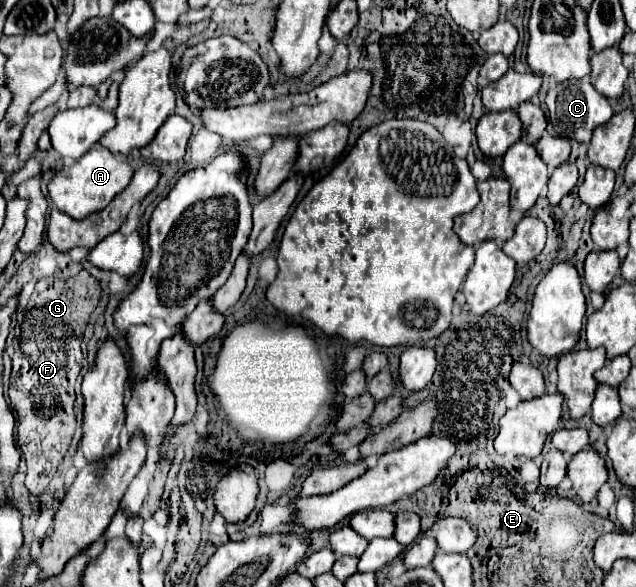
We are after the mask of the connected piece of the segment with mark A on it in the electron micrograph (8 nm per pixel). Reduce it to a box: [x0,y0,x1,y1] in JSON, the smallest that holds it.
[48,144,134,220]

